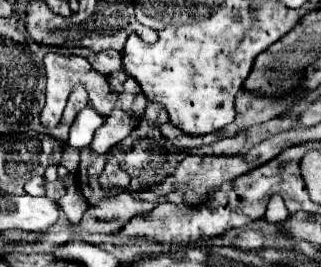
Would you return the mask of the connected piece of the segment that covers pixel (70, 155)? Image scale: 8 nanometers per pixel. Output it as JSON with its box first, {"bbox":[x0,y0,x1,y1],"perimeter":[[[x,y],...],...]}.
{"bbox":[60,146,80,173],"perimeter":[[[66,146],[63,150],[60,164],[65,166],[71,173],[78,171],[80,162],[80,151],[70,146]]]}

